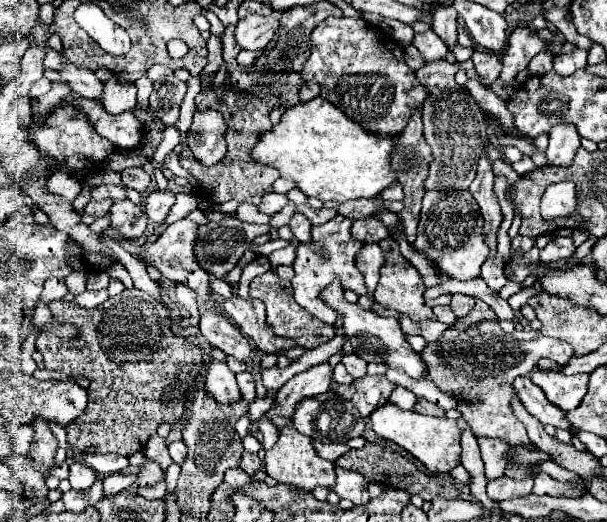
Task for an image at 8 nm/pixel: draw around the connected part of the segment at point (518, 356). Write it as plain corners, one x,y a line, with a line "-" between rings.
448,327
444,339
440,339
438,343
430,343
422,351
422,359
430,367
430,379
442,391
452,391
462,399
472,397
472,405
460,405
458,411
472,427
476,437
498,437
512,447
530,443
524,425
512,415
510,409
512,381
520,375
528,375
540,359
550,359
564,365
574,355
570,345
544,335
538,335
538,339
532,341
516,341
510,333
500,333
492,337
470,337
466,331
458,331
454,327

